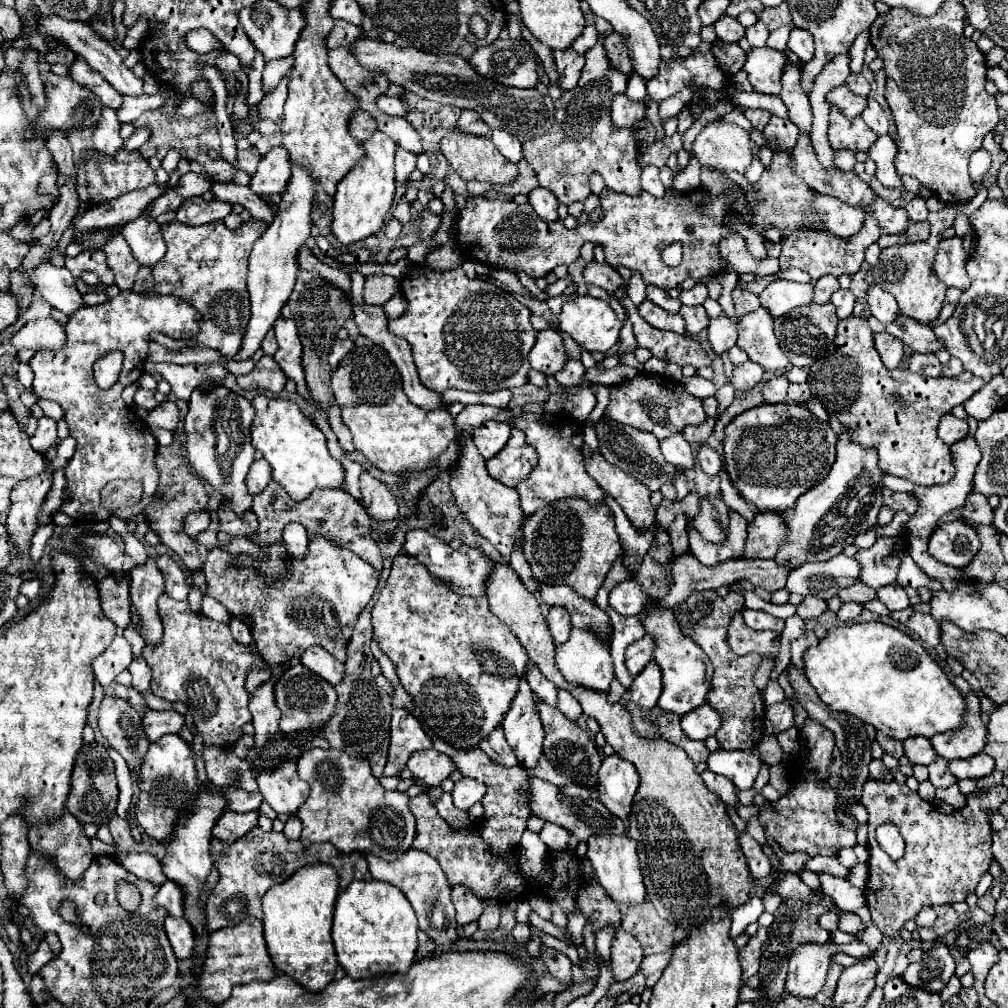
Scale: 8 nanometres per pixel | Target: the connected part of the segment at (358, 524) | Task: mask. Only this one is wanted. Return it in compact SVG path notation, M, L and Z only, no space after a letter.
M270 481L268 489L254 495L252 511L260 521L260 533L256 535L256 541L264 541L264 543L280 541L284 525L288 525L290 521L298 521L308 529L310 535L316 535L316 533L328 535L338 545L346 545L346 549L352 549L356 555L368 561L376 571L382 569L382 557L370 535L370 519L366 515L366 509L350 493L342 489L316 489L304 501L294 501L284 491L282 485Z

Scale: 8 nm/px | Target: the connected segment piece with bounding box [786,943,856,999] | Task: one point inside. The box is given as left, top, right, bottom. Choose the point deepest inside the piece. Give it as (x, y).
(809, 964)

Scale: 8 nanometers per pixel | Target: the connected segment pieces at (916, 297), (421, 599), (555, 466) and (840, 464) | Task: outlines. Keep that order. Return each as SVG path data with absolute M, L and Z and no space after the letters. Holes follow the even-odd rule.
M944 207L938 213L930 213L930 237L922 243L906 243L906 245L894 245L888 249L882 249L880 261L874 267L874 281L888 293L892 293L900 305L902 315L912 317L920 323L930 323L942 307L946 285L932 273L932 263L938 251L938 245L942 241L942 231L952 227L952 221L956 217L954 207Z
M398 555L392 563L386 587L380 591L378 603L372 609L374 635L380 649L394 663L402 687L412 695L414 705L426 719L428 727L444 741L456 747L474 747L482 737L488 737L502 715L510 709L510 703L518 691L518 683L528 665L528 655L518 643L512 629L500 621L490 609L486 597L456 595L446 581L434 577L426 565L410 555ZM446 679L450 683L432 685L436 691L428 691L428 681Z
M540 413L540 415L520 415L514 421L514 427L522 429L526 433L526 441L536 449L538 453L538 465L532 469L532 473L520 481L514 489L520 497L520 507L524 511L524 515L532 515L538 509L550 505L552 501L558 501L560 497L584 497L586 501L590 501L592 505L604 503L604 493L600 493L602 489L596 485L596 481L592 481L592 477L588 477L586 469L584 469L584 457L582 457L582 427L572 421L568 415L564 413Z
M842 429L836 443L836 461L828 477L818 483L814 489L804 493L788 513L782 513L788 521L790 535L776 561L784 565L786 561L800 565L804 561L828 561L830 557L842 553L842 547L852 543L854 537L876 523L878 511L882 507L882 477L884 473L878 467L876 447L862 447L852 441L852 429Z

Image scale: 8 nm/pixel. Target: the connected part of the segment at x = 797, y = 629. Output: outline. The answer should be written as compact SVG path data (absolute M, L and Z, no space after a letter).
M792 615L792 617L786 619L786 627L780 635L780 657L778 657L778 661L772 669L772 679L776 679L788 667L788 663L790 663L790 643L796 637L800 637L804 631L806 631L806 627L804 627L804 621L800 621L800 617Z

